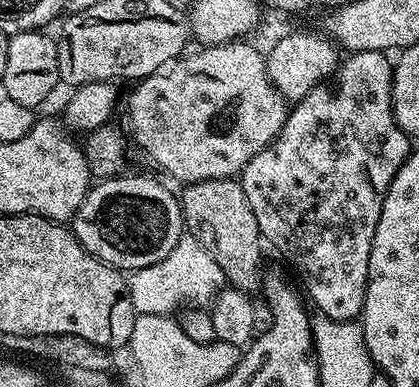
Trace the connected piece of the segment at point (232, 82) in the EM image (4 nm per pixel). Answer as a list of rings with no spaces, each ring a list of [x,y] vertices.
[[[249,41],[202,46],[197,50],[201,51],[186,54],[168,69],[140,80],[129,95],[129,127],[134,141],[159,170],[178,179],[181,185],[240,176],[247,161],[283,129],[287,114],[285,99],[273,87],[265,68],[266,56],[262,52],[260,55]]]

